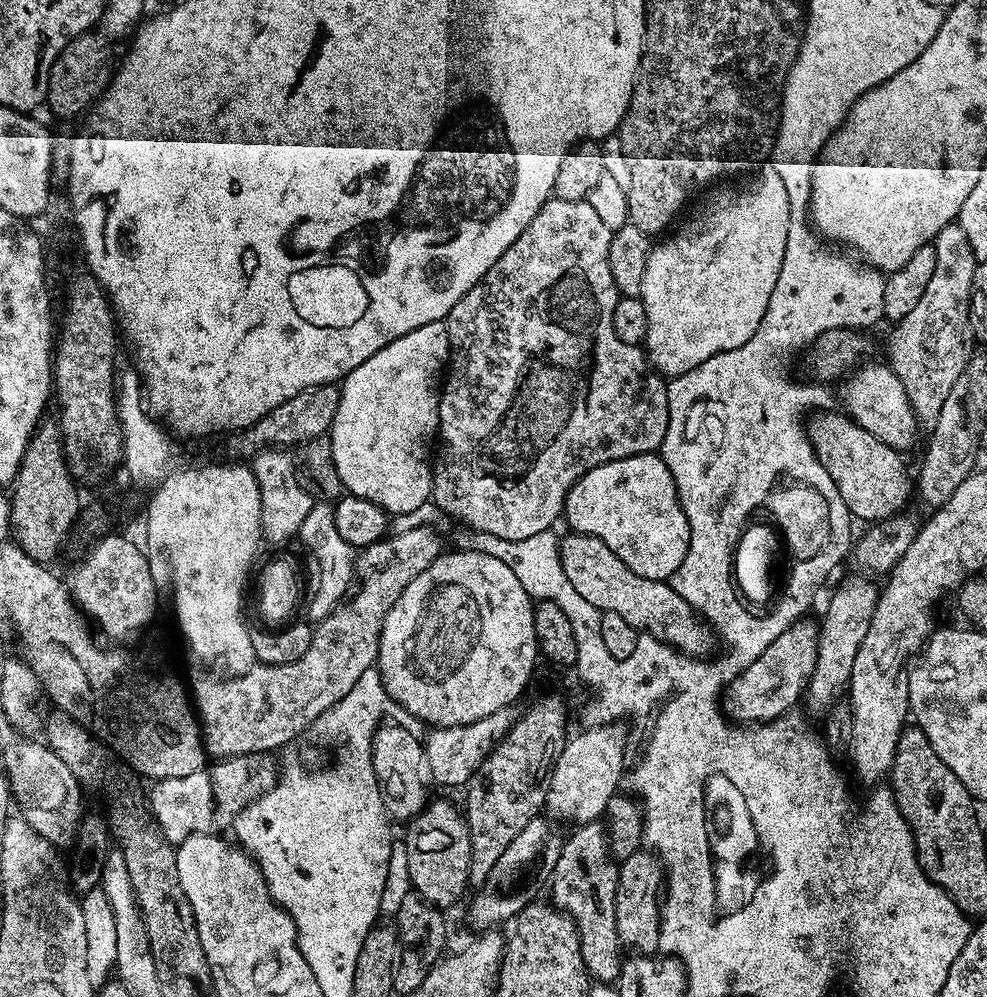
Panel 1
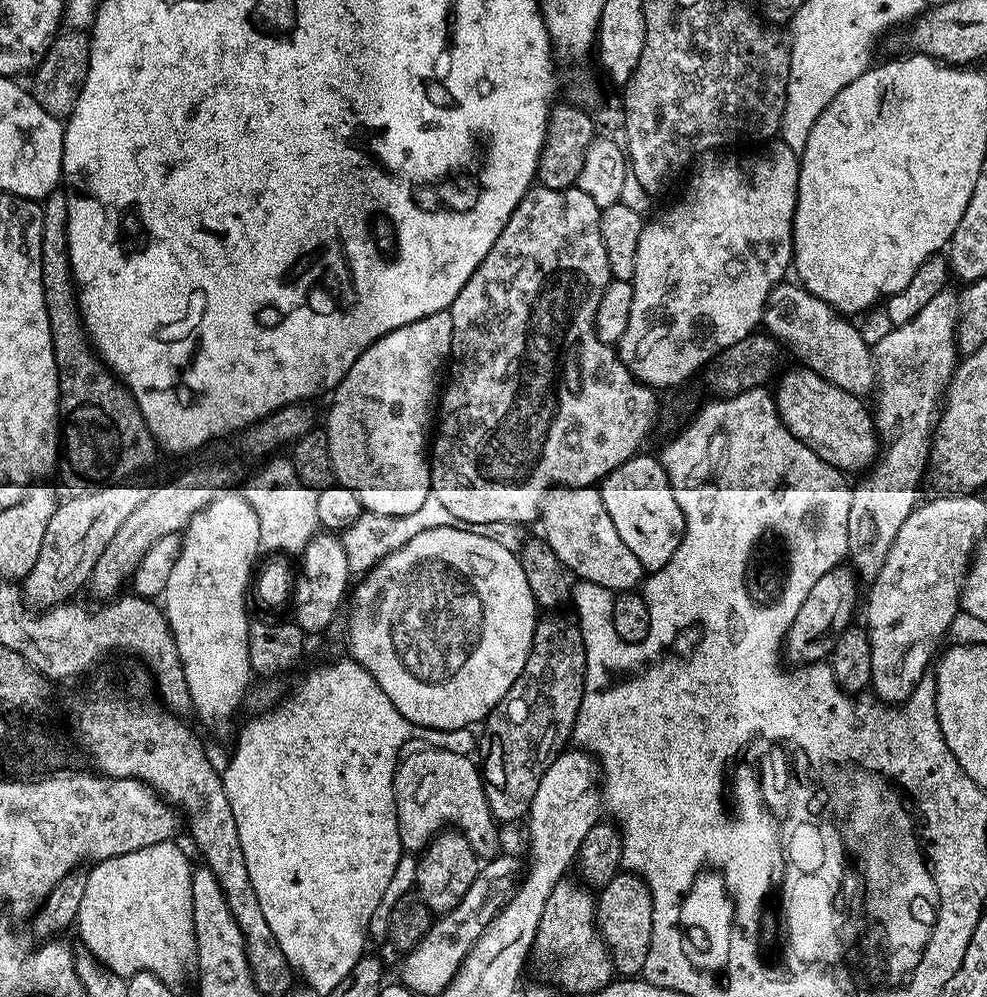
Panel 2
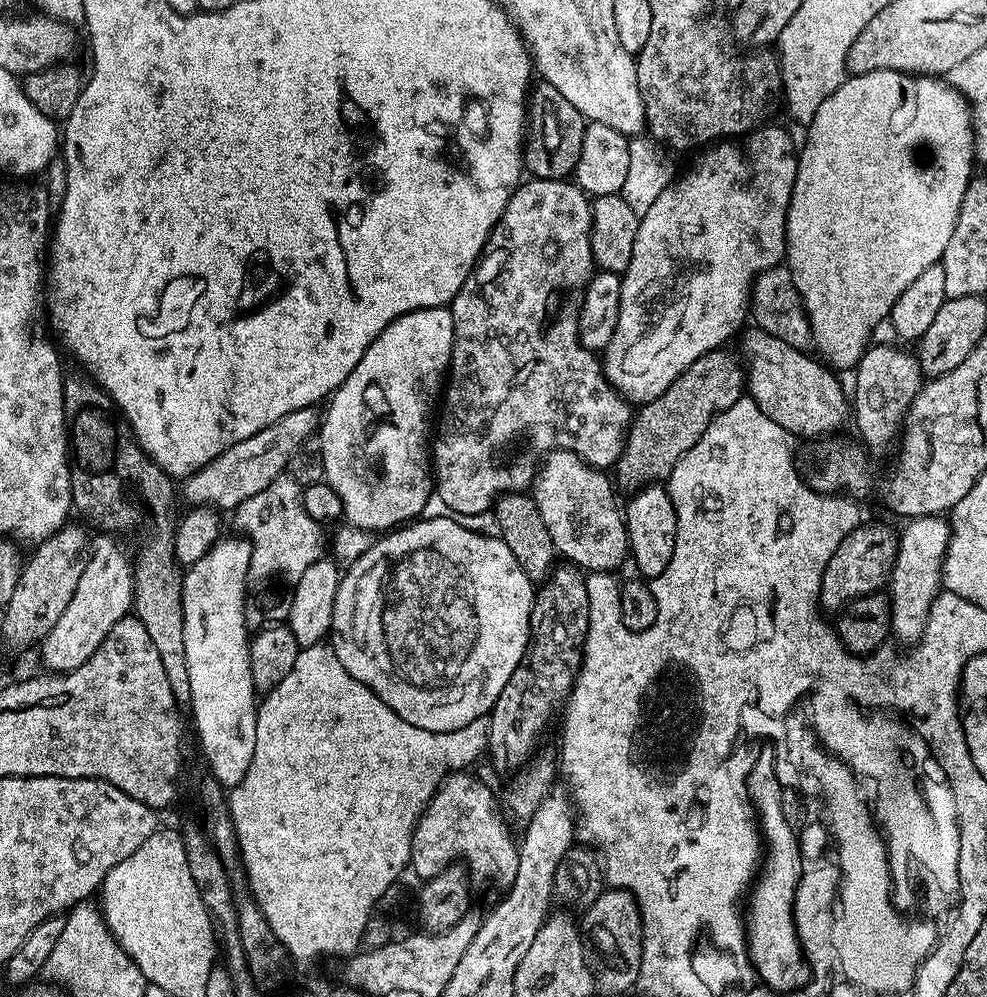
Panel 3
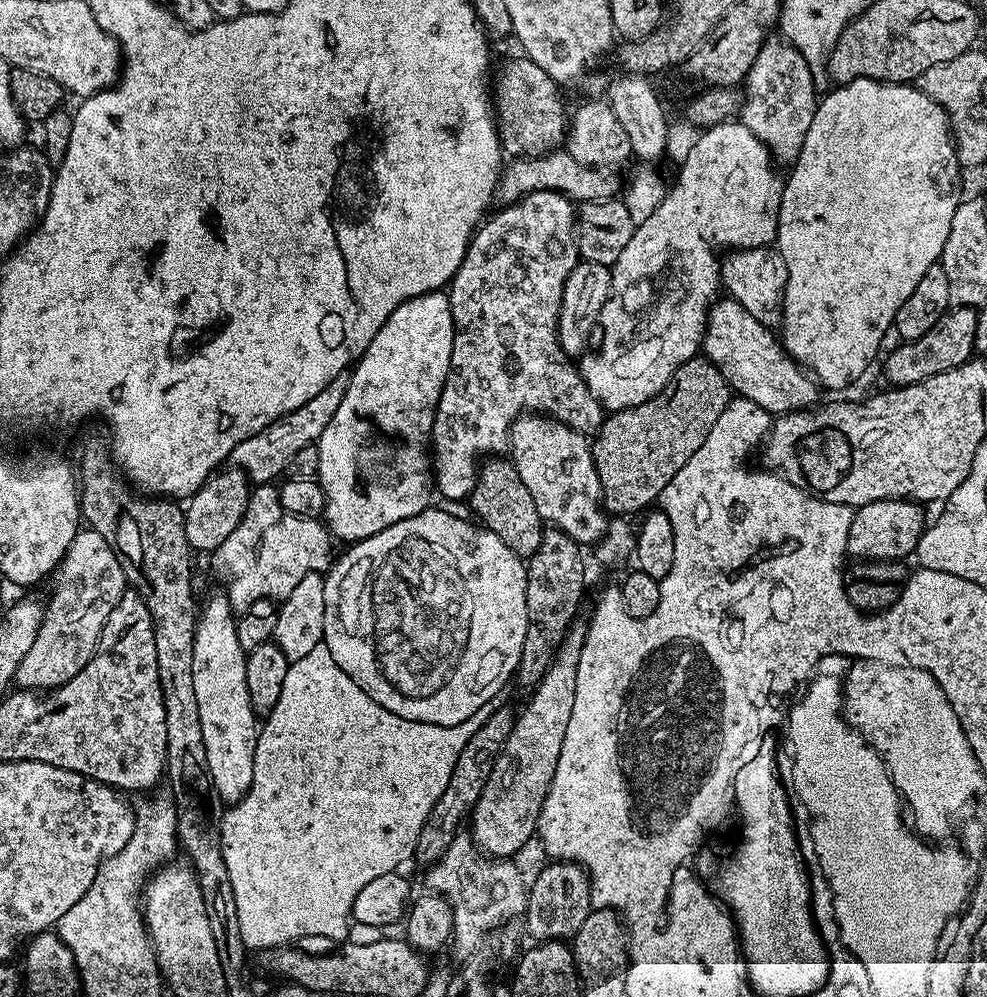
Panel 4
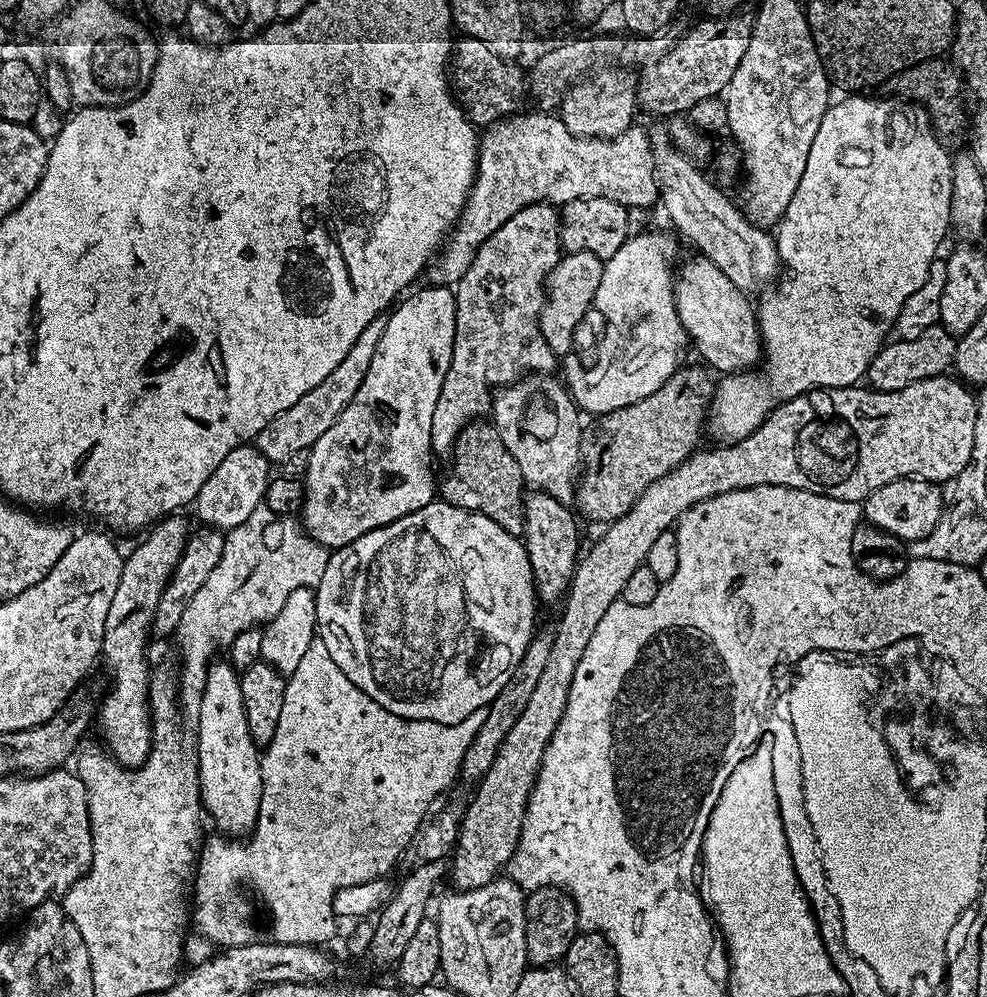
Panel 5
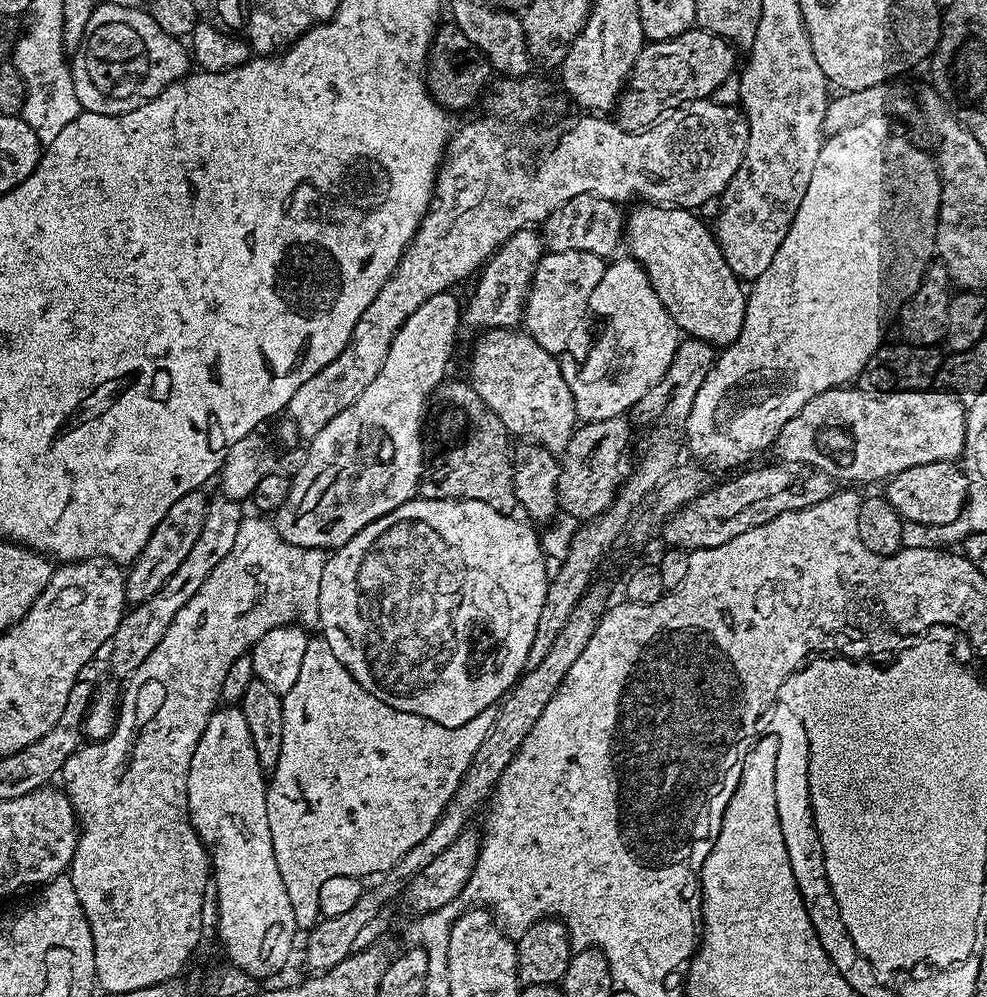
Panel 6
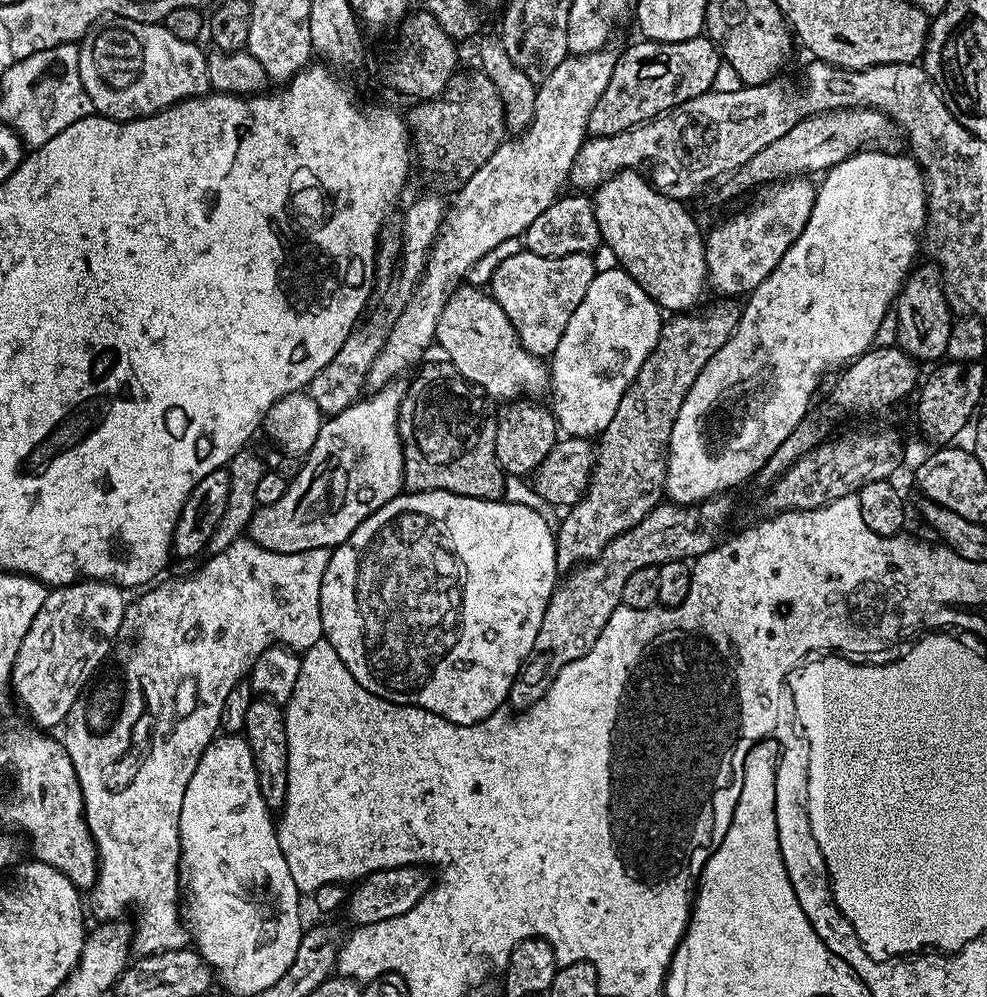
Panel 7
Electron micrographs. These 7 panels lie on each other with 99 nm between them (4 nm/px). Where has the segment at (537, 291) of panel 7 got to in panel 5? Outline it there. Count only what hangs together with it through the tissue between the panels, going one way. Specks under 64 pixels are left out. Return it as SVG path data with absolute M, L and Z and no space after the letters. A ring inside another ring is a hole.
M570 252L561 255L560 261L548 276L544 305L540 311L540 329L542 338L546 338L546 346L556 353L557 357L564 358L569 355L572 343L576 340L576 327L584 320L588 308L593 307L598 282L602 282L604 261L589 252Z

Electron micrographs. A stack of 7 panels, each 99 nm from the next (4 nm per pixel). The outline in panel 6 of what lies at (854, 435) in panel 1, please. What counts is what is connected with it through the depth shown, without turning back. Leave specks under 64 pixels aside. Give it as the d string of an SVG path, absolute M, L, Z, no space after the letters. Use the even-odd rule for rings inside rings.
M640 202L632 213L627 213L623 225L623 239L628 242L627 255L643 268L648 276L658 302L674 318L677 328L685 337L693 340L704 340L713 346L727 346L738 338L746 314L746 288L739 276L735 276L726 266L722 252L716 245L716 238L711 227L708 228L699 220L695 211L675 206L661 206Z

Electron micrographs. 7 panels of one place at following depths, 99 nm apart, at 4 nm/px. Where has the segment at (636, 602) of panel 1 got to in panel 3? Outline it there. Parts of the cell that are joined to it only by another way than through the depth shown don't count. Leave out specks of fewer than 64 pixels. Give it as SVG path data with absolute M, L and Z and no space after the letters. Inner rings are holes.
M549 452L536 469L536 479L532 482L530 495L536 501L538 514L542 514L542 522L546 522L546 530L550 530L552 545L567 563L585 573L612 572L626 560L630 552L628 529L624 526L622 508L621 505L616 505L612 488L614 489L614 484L607 471L591 468L573 452Z

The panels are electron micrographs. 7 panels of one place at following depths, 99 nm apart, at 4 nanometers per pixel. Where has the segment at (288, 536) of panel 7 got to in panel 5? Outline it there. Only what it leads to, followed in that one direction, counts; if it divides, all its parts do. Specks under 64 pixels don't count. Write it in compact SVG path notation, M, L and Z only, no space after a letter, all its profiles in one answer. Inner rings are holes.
M432 290L436 292L416 292L413 296L408 296L396 308L396 313L389 319L382 330L382 338L378 338L378 350L374 350L374 358L370 358L370 370L366 370L366 378L362 378L362 386L358 386L358 394L354 394L354 398L350 402L350 406L346 406L346 410L342 410L342 414L334 422L334 426L330 430L326 430L326 434L322 434L322 438L318 438L318 442L311 447L309 454L308 470L303 476L304 482L304 506L302 509L302 527L311 540L317 540L319 544L324 545L329 550L335 550L346 546L350 542L354 542L364 532L369 532L375 528L386 526L390 522L394 522L397 518L406 514L414 514L414 510L422 510L422 506L432 503L434 499L434 480L432 484L432 460L434 461L434 453L432 451L432 435L430 434L430 422L434 418L434 405L438 402L438 394L442 394L442 382L446 382L446 370L450 370L450 358L454 350L454 326L456 325L456 294L452 290Z

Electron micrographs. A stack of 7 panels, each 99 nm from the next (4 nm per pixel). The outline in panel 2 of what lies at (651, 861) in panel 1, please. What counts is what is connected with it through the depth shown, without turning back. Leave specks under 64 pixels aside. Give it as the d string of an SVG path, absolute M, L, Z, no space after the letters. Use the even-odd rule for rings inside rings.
M621 870L599 889L596 901L596 926L612 959L612 967L621 977L636 978L646 966L652 933L652 899L643 876Z

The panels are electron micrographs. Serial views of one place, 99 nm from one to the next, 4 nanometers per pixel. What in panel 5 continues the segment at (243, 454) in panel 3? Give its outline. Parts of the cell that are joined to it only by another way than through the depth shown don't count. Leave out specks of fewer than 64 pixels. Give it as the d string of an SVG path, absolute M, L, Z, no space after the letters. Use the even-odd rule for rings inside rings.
M376 319L358 334L358 342L350 346L350 354L342 358L342 362L323 382L318 382L310 394L302 394L294 406L290 406L282 414L274 417L259 434L257 434L254 445L258 450L271 461L273 465L280 466L290 454L297 453L298 450L311 449L312 445L326 434L334 426L334 422L350 406L354 394L358 394L358 386L362 386L362 378L366 378L366 370L370 370L370 358L374 358L374 350L378 350L378 338L382 338L382 330L385 321Z

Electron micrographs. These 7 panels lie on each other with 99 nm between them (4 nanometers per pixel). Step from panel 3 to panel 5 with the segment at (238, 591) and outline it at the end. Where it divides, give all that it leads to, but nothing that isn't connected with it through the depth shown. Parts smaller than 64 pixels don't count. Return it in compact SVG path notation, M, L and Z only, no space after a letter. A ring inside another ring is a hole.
M227 662L208 667L204 693L208 695L208 740L195 738L194 751L200 774L200 803L221 833L244 838L251 833L262 802L261 753L252 741L242 704L242 686L235 668Z

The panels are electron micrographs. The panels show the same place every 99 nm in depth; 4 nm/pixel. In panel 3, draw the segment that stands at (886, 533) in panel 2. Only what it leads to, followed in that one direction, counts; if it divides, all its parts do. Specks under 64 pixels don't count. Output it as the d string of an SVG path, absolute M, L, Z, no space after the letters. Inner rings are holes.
M888 344L869 347L854 369L856 389L850 392L850 408L860 427L859 439L869 449L884 448L901 435L904 417L908 415L914 398L922 387L920 362L911 351L891 348Z

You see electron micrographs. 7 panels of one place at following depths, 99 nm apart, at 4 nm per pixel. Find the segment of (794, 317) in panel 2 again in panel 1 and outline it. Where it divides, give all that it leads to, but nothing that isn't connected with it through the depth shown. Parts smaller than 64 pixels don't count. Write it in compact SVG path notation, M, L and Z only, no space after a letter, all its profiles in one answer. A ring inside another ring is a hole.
M887 363L860 364L839 385L840 396L844 399L843 411L851 416L855 424L862 426L864 430L870 430L880 442L886 442L886 446L899 452L907 452L915 444L920 428L917 417L913 414L912 403L894 370Z

